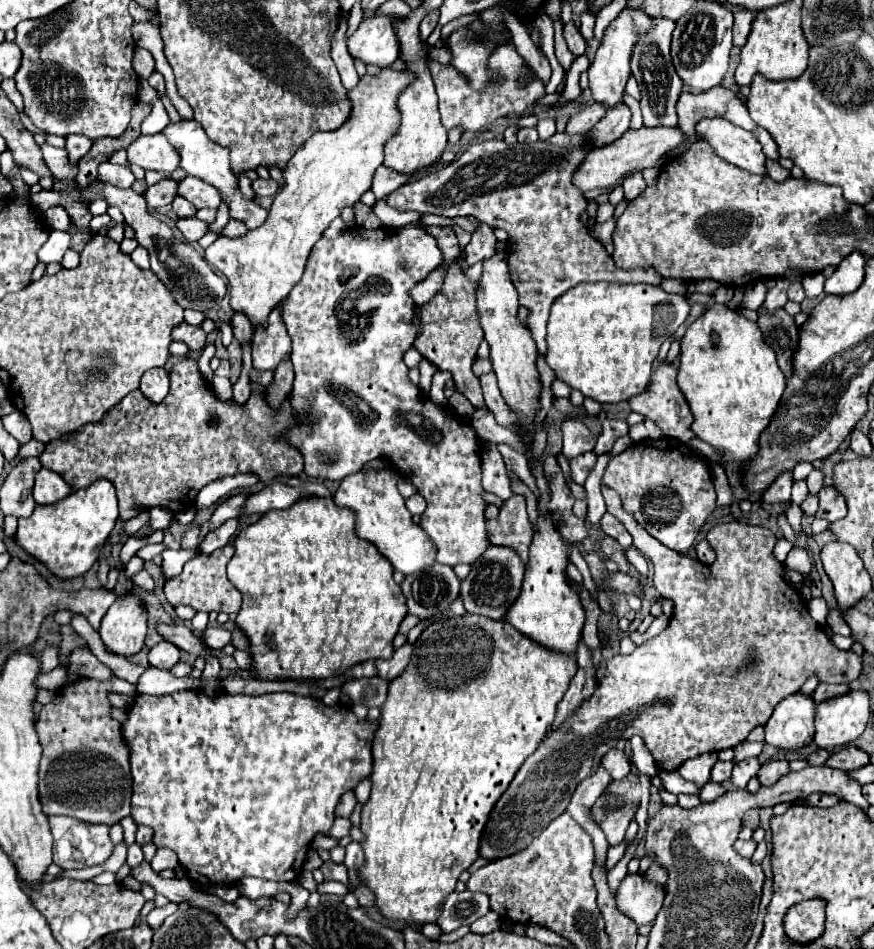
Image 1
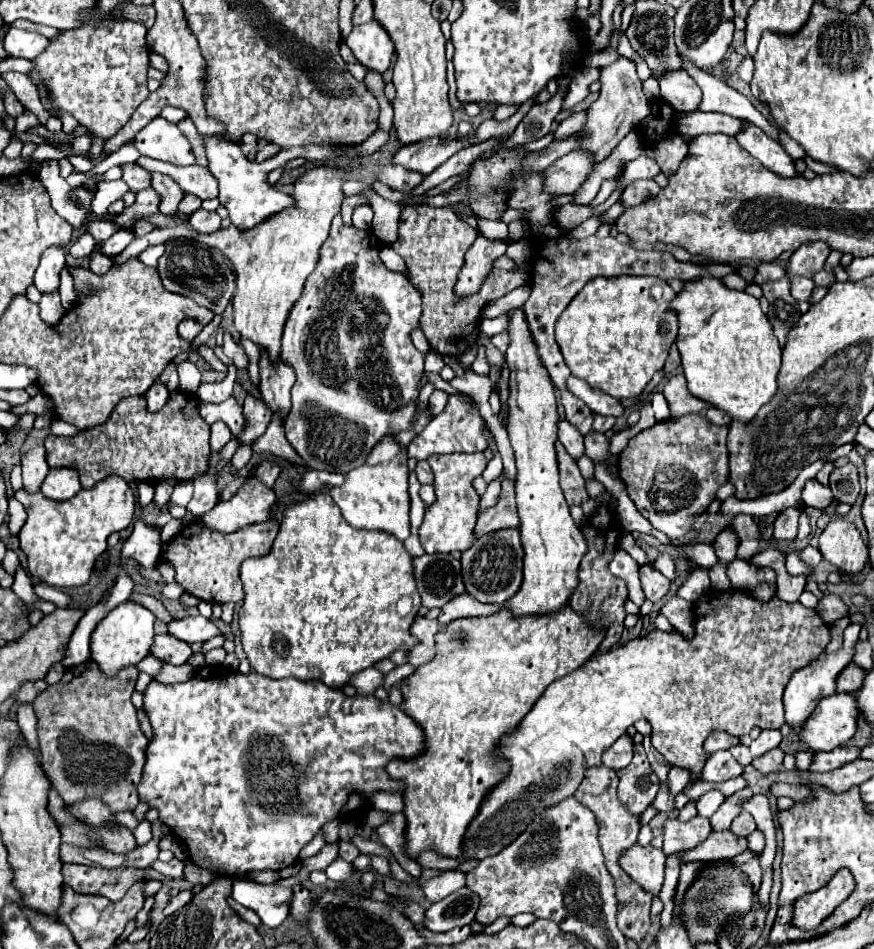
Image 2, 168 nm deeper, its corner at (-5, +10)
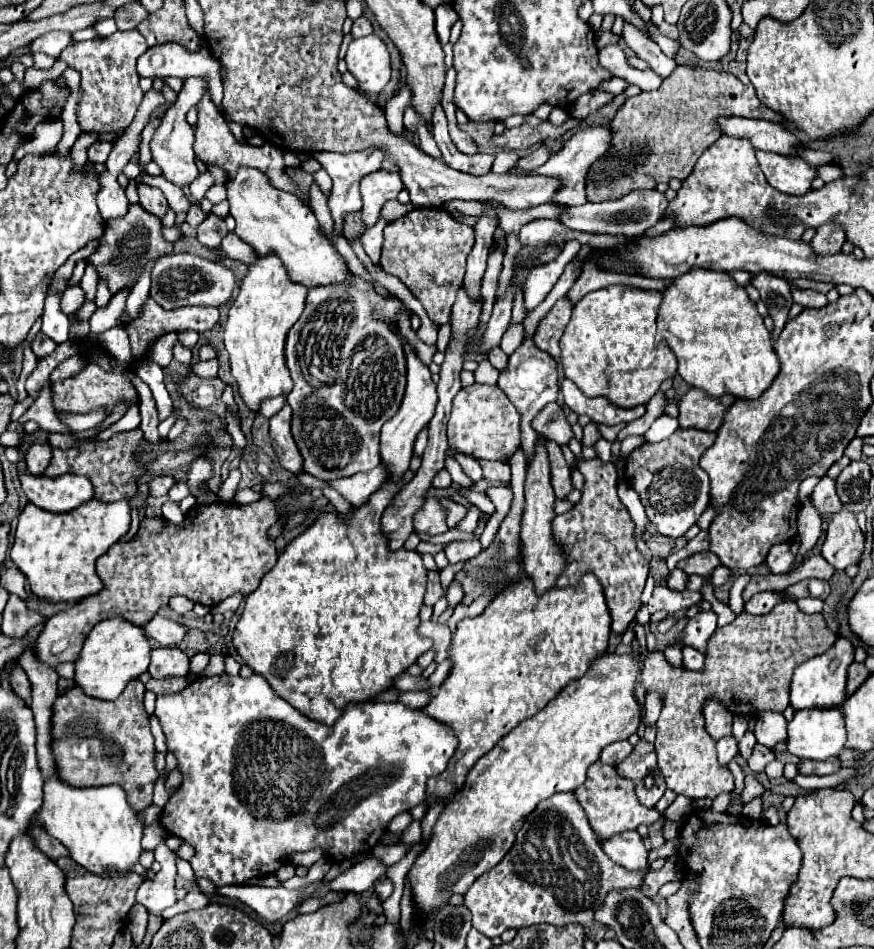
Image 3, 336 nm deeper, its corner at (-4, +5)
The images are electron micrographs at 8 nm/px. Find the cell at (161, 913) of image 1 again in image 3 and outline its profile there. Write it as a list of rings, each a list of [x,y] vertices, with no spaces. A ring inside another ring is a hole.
[[[190,889],[184,899],[180,899],[176,905],[168,907],[166,911],[162,911],[162,917],[170,919],[170,917],[174,917],[178,913],[186,913],[186,911],[192,911],[192,909],[202,909],[202,907],[206,907],[210,903],[212,901],[210,901],[210,897],[206,893],[202,893],[200,889]]]

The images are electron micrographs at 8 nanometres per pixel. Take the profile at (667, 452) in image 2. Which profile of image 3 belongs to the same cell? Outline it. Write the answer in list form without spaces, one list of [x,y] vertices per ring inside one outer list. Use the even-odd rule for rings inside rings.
[[[676,429],[668,439],[660,443],[644,443],[634,449],[626,461],[626,481],[638,491],[646,515],[652,525],[656,525],[660,535],[682,537],[704,513],[710,503],[710,485],[706,471],[698,465],[702,453],[714,443],[716,433],[698,431],[698,429]],[[670,469],[670,471],[662,471]]]

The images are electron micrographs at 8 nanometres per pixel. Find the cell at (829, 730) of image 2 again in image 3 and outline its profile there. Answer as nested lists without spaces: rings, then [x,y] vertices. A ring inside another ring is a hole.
[[[840,709],[796,711],[788,723],[786,747],[800,759],[836,757],[846,743],[844,717]]]

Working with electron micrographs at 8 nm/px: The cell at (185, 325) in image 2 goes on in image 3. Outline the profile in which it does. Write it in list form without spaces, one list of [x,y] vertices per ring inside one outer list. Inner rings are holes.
[[[166,333],[162,335],[158,341],[154,341],[150,345],[150,359],[156,361],[160,367],[166,367],[170,363],[170,353],[172,353],[172,347],[174,343],[178,341],[178,335],[176,333]]]

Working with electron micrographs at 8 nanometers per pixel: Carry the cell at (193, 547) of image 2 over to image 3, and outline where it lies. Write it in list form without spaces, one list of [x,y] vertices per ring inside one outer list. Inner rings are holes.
[[[270,497],[248,505],[222,501],[196,505],[180,525],[168,523],[160,515],[144,515],[138,533],[130,541],[114,545],[98,559],[96,567],[104,589],[48,619],[36,643],[36,657],[50,667],[66,661],[74,663],[96,623],[118,615],[134,625],[142,625],[160,607],[168,605],[168,599],[174,595],[216,607],[236,591],[244,595],[252,593],[278,559],[274,541],[268,539],[268,529],[276,521],[278,515]]]

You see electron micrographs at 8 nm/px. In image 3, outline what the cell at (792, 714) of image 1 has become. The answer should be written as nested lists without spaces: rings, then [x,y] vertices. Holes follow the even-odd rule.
[[[838,639],[826,653],[808,659],[806,663],[798,665],[794,671],[792,687],[790,687],[790,705],[800,711],[808,707],[840,707],[846,699],[846,671],[854,661],[854,647],[848,639]]]

